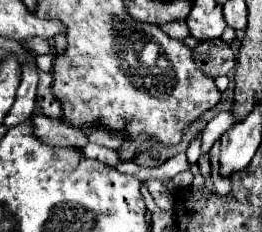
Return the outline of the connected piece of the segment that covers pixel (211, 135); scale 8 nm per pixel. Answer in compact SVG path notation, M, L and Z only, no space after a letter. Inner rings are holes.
M232 111L218 113L202 132L201 155L209 153L214 141L219 139L234 123Z

